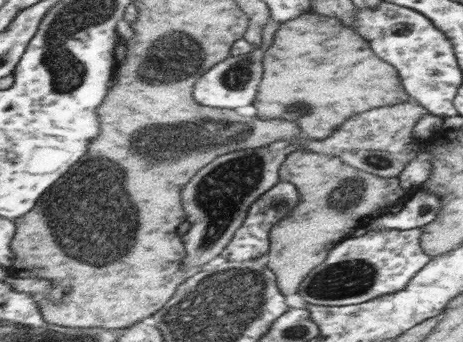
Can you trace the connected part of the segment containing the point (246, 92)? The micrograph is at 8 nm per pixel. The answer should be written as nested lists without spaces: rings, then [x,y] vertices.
[[[270,19],[261,32],[261,44],[259,48],[243,55],[233,56],[223,60],[222,63],[215,64],[215,67],[209,68],[199,80],[193,85],[193,98],[197,98],[199,104],[203,106],[213,106],[213,108],[235,109],[239,106],[247,106],[255,100],[257,86],[262,82],[263,59],[265,50],[273,43],[274,33],[279,29],[280,23]]]

